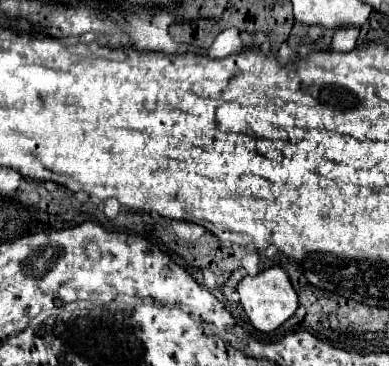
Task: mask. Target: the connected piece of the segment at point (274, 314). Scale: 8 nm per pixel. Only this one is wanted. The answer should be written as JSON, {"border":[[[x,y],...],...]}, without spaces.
{"border":[[[271,267],[271,269],[265,269],[261,273],[257,273],[255,277],[247,275],[239,281],[237,285],[237,293],[241,297],[241,305],[251,321],[251,325],[261,331],[261,333],[271,333],[275,331],[283,321],[287,321],[295,309],[299,307],[297,305],[297,293],[293,291],[291,283],[289,283],[289,277],[283,269],[279,267]]]}

